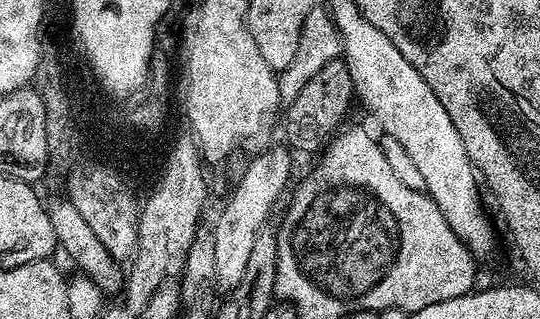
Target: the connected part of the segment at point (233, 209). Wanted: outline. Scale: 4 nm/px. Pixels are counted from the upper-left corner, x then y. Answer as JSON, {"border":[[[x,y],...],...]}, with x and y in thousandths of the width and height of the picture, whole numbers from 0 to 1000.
{"border":[[[530,461],[522,467],[494,464],[480,476],[463,520],[448,542],[426,633],[411,655],[404,696],[393,712],[398,755],[398,862],[402,890],[413,909],[433,906],[444,887],[452,862],[452,834],[459,824],[459,799],[467,790],[467,762],[474,737],[494,702],[500,661],[520,618],[537,567],[537,489],[539,470]]]}

